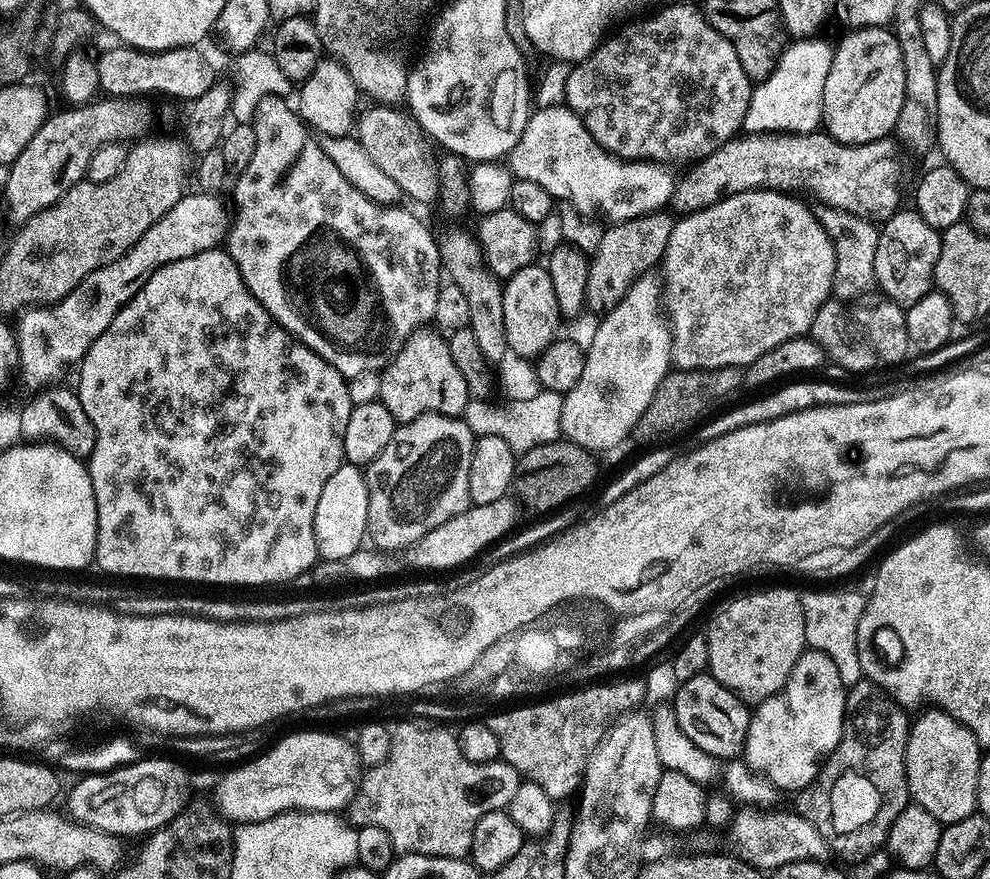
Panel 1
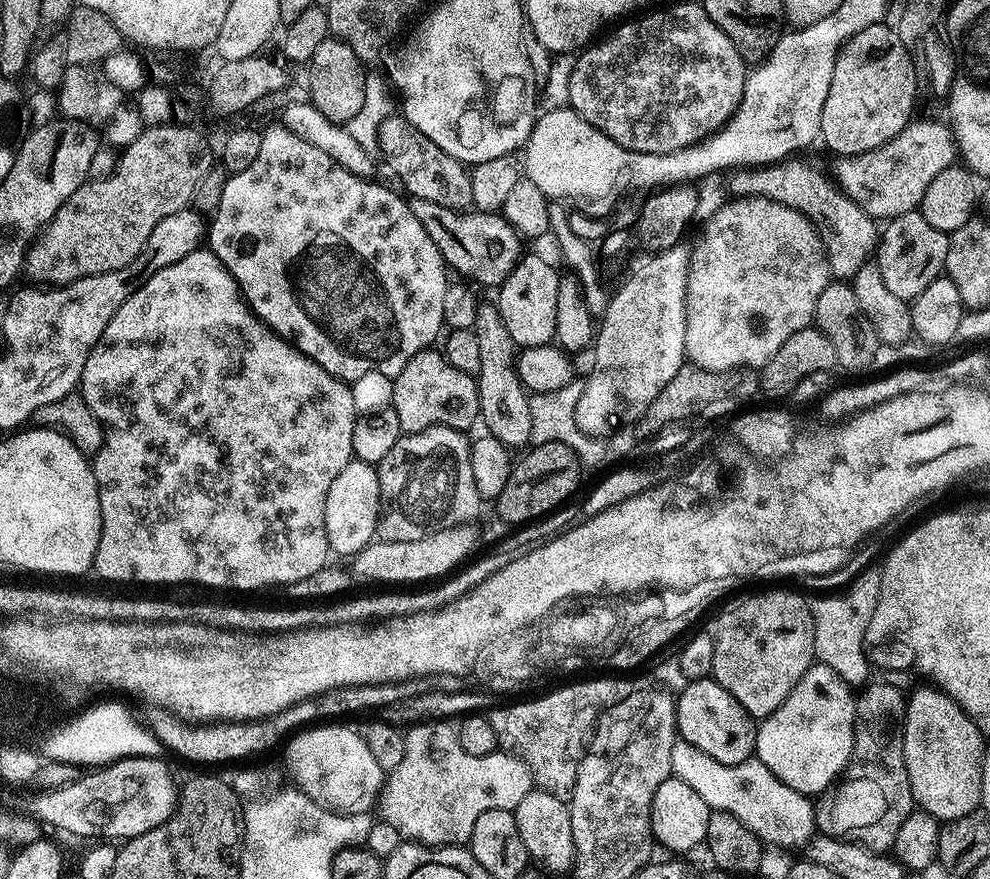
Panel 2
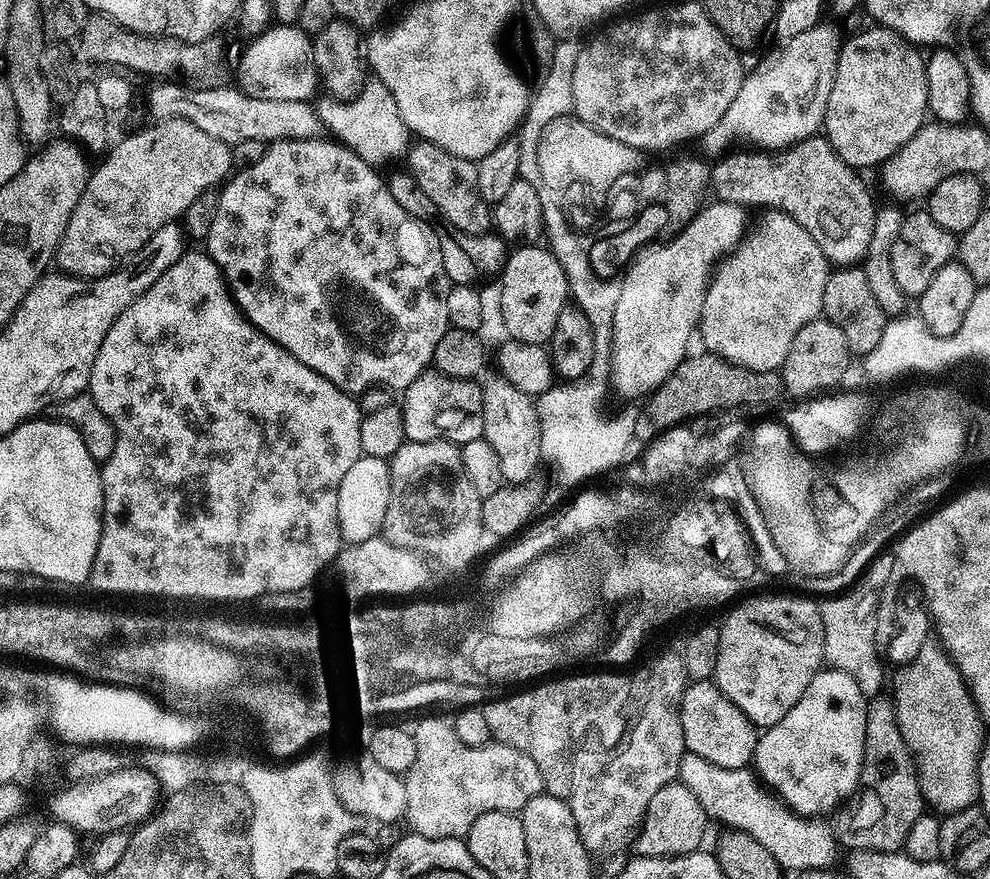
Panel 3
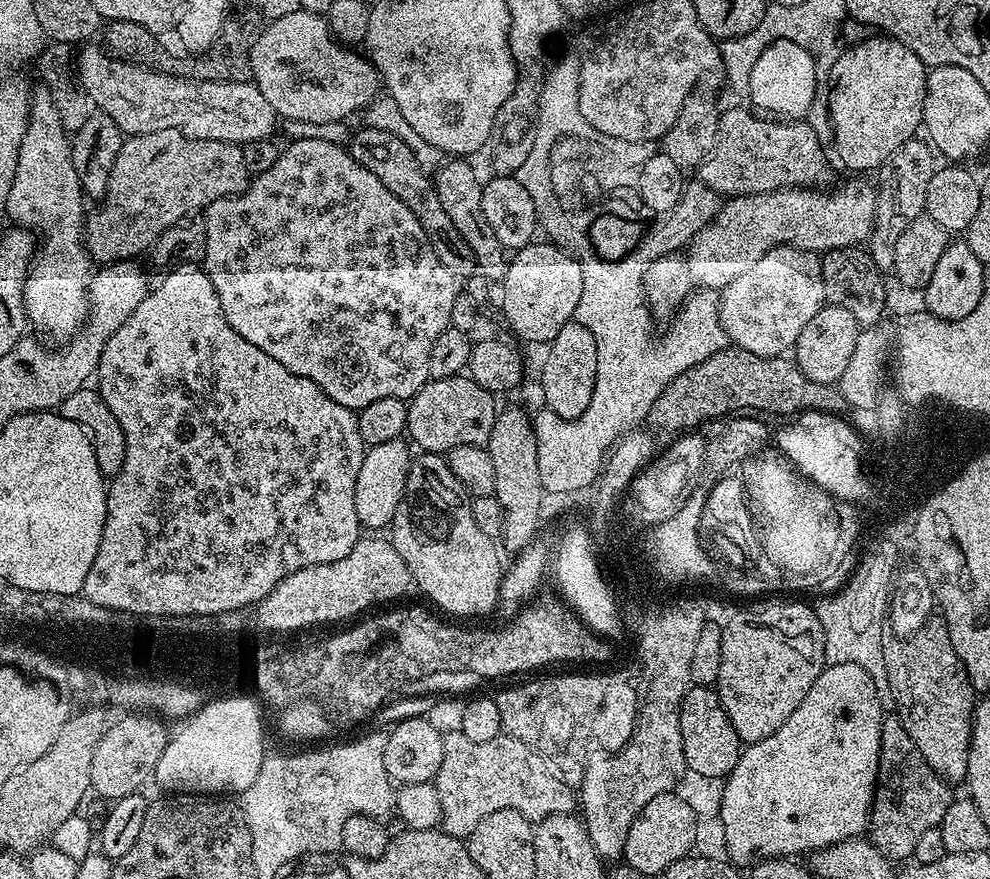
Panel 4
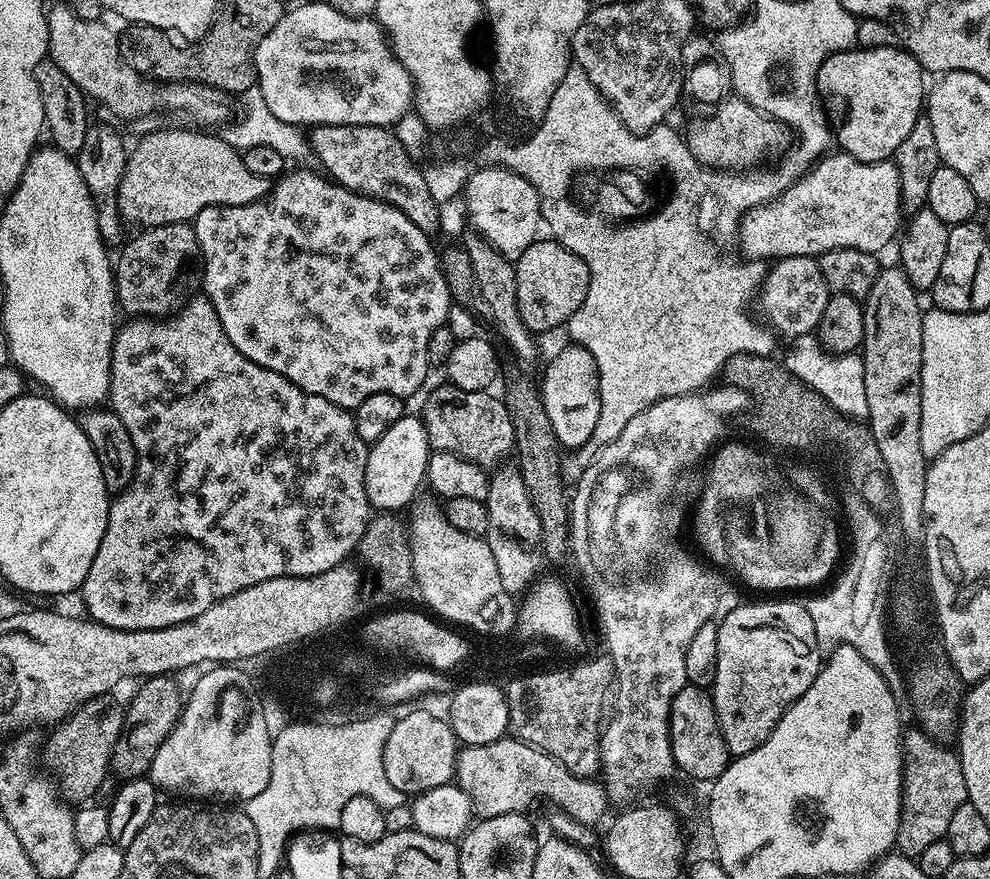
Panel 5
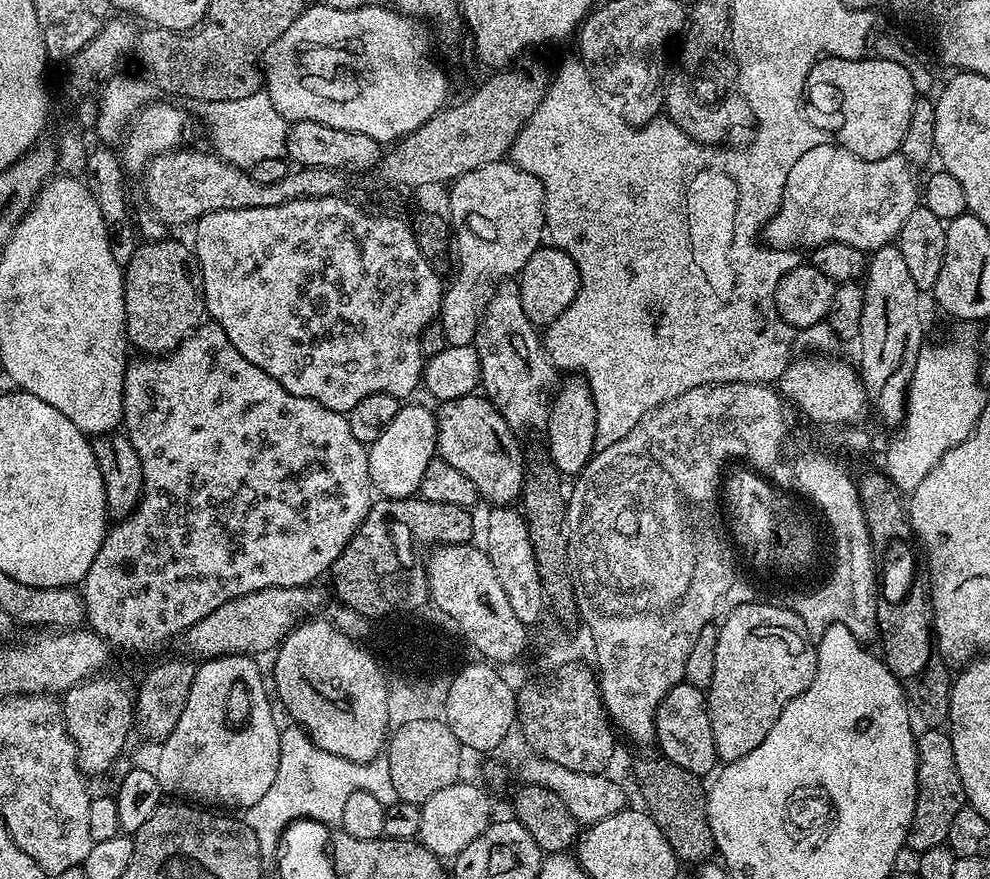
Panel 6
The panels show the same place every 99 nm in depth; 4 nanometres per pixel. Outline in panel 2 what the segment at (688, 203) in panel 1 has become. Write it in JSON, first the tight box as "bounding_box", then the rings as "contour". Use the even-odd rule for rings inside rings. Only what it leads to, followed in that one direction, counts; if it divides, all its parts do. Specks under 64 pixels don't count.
{"bounding_box":[836,118,958,222],"contour":[[[916,118],[878,150],[837,159],[836,176],[840,187],[867,216],[877,222],[887,222],[895,216],[917,211],[926,186],[930,186],[942,170],[953,167],[957,160],[958,145],[951,127],[936,120]]]}

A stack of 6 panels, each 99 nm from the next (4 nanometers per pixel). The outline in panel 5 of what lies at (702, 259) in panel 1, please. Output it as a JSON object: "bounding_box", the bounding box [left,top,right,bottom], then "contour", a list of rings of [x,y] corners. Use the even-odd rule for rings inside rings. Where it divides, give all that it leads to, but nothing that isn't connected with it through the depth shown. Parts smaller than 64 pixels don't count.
{"bounding_box":[758,256,829,338],"contour":[[[791,256],[785,260],[776,260],[767,269],[758,288],[760,308],[769,320],[767,323],[787,338],[815,333],[822,318],[822,310],[826,310],[829,295],[828,283],[822,278],[820,265],[811,256]]]}

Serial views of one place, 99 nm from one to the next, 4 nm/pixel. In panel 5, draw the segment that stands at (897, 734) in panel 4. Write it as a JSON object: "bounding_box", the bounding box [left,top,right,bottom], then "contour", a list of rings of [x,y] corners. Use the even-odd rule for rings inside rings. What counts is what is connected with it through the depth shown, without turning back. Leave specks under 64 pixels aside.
{"bounding_box":[895,726,968,858],"contour":[[[912,726],[902,736],[904,745],[903,784],[900,790],[900,825],[895,847],[904,856],[918,858],[930,842],[945,839],[950,817],[968,798],[966,778],[962,778],[959,755]]]}

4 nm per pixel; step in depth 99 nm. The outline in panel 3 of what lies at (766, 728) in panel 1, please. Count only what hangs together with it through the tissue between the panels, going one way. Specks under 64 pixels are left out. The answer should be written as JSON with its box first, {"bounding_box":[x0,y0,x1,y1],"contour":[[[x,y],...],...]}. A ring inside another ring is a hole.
{"bounding_box":[754,666,869,818],"contour":[[[829,666],[825,667],[812,679],[810,686],[806,686],[806,694],[802,694],[802,698],[798,698],[798,706],[794,706],[794,710],[790,710],[790,714],[786,714],[786,718],[782,718],[782,722],[778,722],[773,728],[767,729],[767,731],[757,739],[756,754],[754,757],[755,775],[759,777],[788,808],[795,812],[797,816],[820,818],[825,815],[823,812],[834,811],[847,796],[853,795],[852,797],[855,797],[860,787],[860,772],[864,768],[864,747],[868,741],[868,727],[866,726],[868,702],[869,699],[864,696],[862,690],[859,689],[858,682],[850,673],[840,672],[838,669]]]}

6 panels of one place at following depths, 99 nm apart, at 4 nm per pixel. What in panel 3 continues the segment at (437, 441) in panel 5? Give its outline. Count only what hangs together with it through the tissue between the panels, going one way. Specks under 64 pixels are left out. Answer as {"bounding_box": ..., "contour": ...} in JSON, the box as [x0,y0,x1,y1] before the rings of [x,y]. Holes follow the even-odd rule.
{"bounding_box":[402,370,484,446],"contour":[[[425,370],[408,388],[403,389],[402,407],[404,410],[404,439],[414,442],[434,442],[449,440],[457,446],[466,442],[474,442],[484,435],[482,430],[482,390],[475,379],[459,380],[444,376],[435,370]]]}

